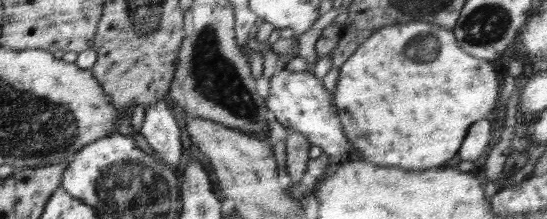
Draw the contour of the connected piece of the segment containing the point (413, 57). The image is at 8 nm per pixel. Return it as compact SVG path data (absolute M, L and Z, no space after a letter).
M418 22L383 27L363 41L339 67L333 99L342 131L350 147L358 149L358 157L382 167L424 171L440 168L452 159L472 123L494 116L500 91L500 82L490 61L462 51L452 30Z

